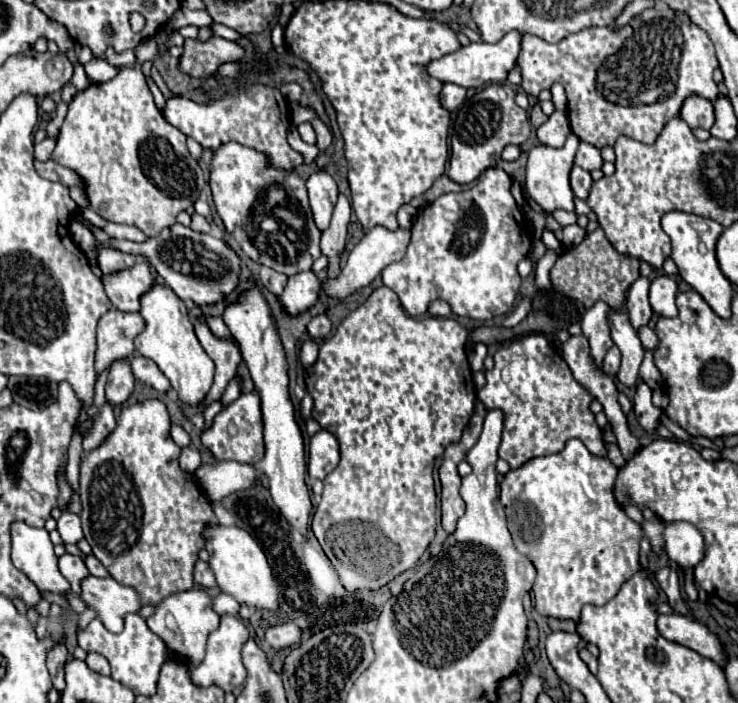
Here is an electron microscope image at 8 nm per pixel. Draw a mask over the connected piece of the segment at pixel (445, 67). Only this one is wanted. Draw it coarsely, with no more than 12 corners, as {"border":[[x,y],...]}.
{"border":[[521,34],[469,44],[433,60],[441,82],[477,88],[505,82],[521,52]]}

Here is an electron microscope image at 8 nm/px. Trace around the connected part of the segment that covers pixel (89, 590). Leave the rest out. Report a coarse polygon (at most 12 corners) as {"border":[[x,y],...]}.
{"border":[[111,576],[81,580],[81,600],[111,632],[141,608],[133,588]]}

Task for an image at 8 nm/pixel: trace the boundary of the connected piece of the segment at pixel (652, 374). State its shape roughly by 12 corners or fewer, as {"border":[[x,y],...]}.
{"border":[[647,350],[639,376],[653,388],[661,388],[661,372]]}

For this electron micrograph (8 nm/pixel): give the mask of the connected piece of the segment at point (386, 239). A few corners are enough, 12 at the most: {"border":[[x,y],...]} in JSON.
{"border":[[373,228],[351,250],[337,278],[321,282],[327,298],[369,286],[405,256],[411,232]]}

